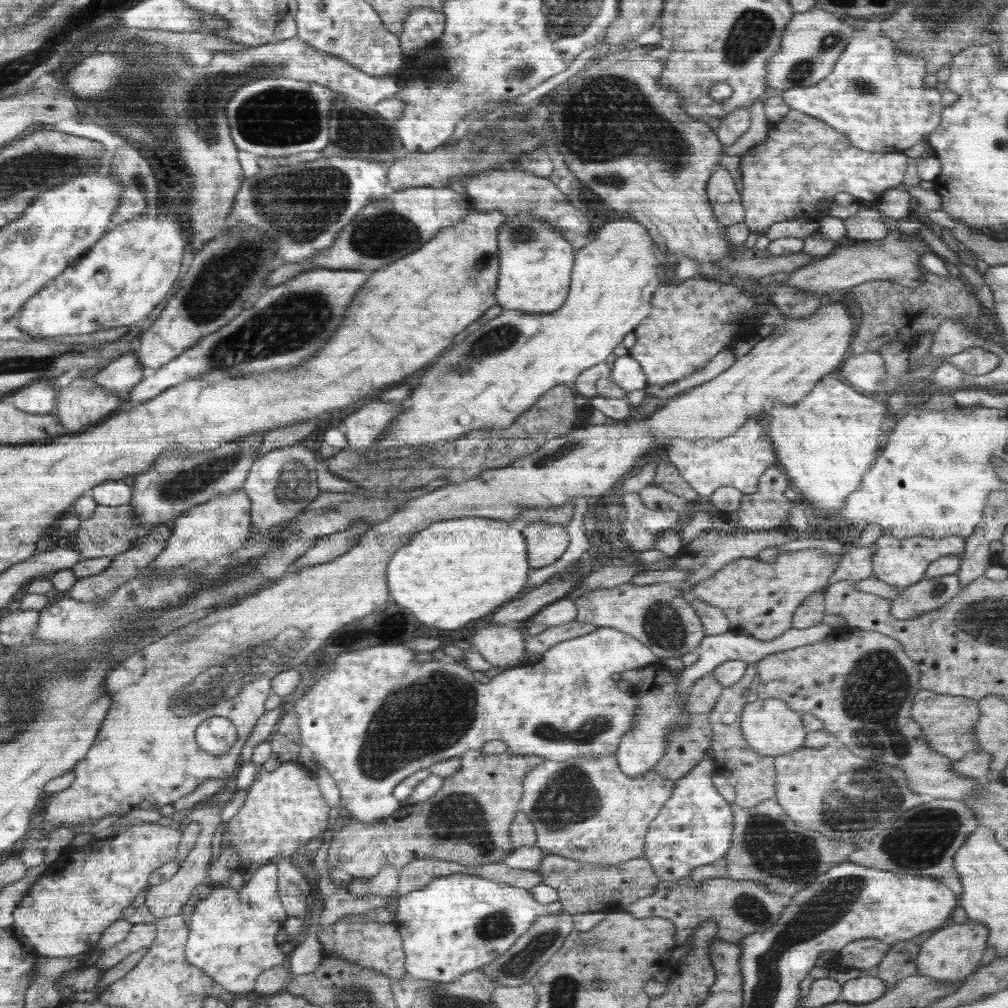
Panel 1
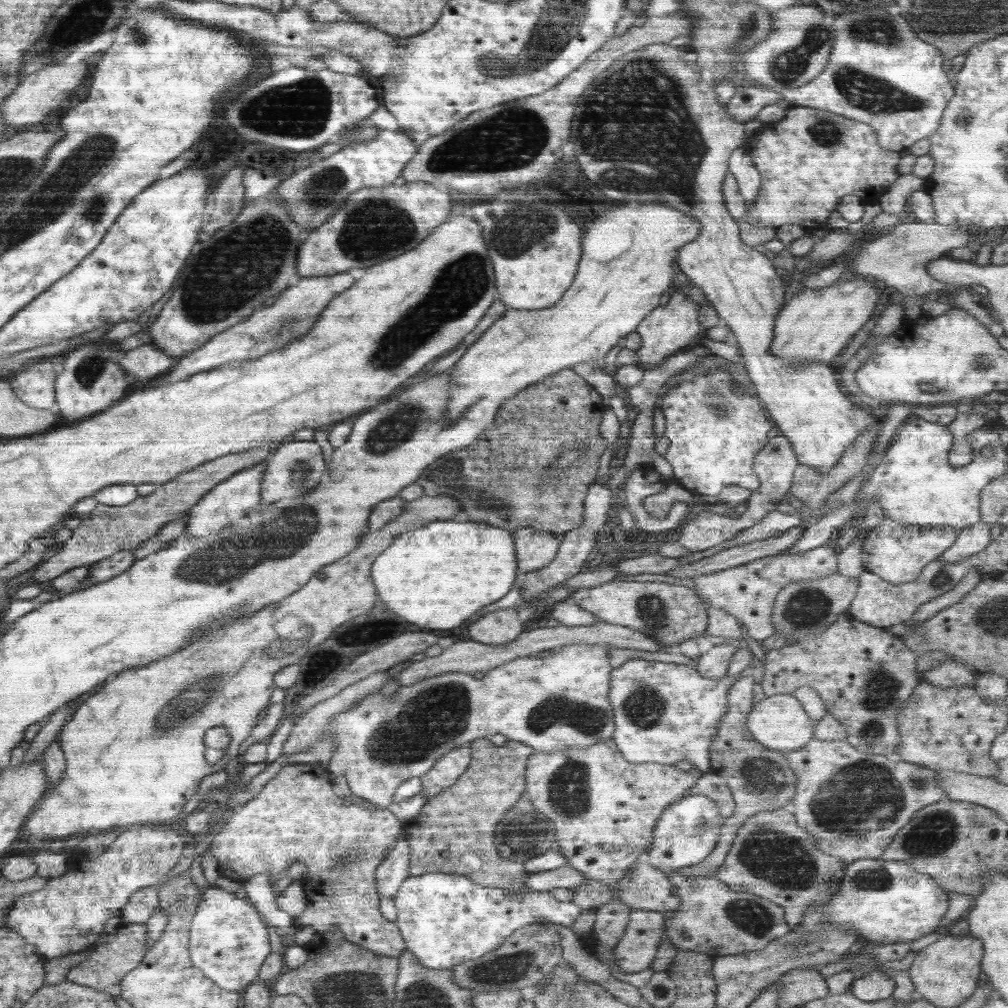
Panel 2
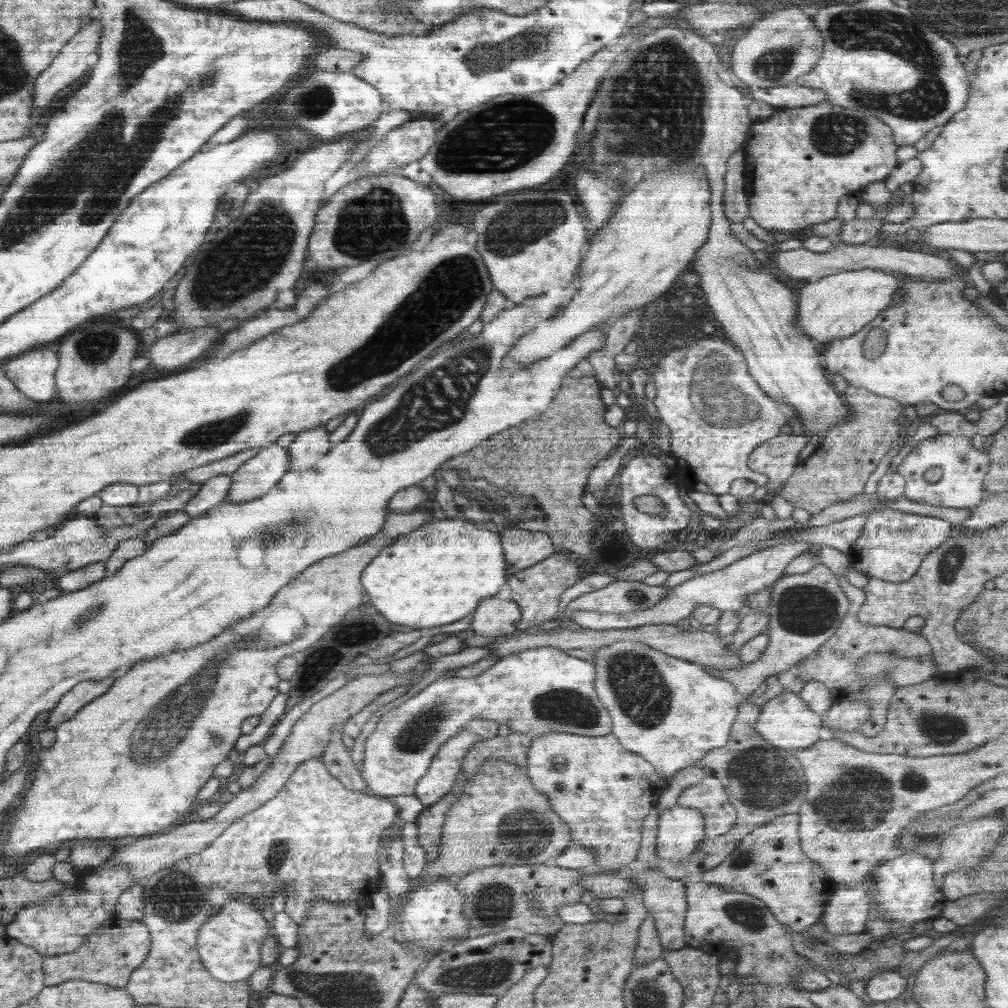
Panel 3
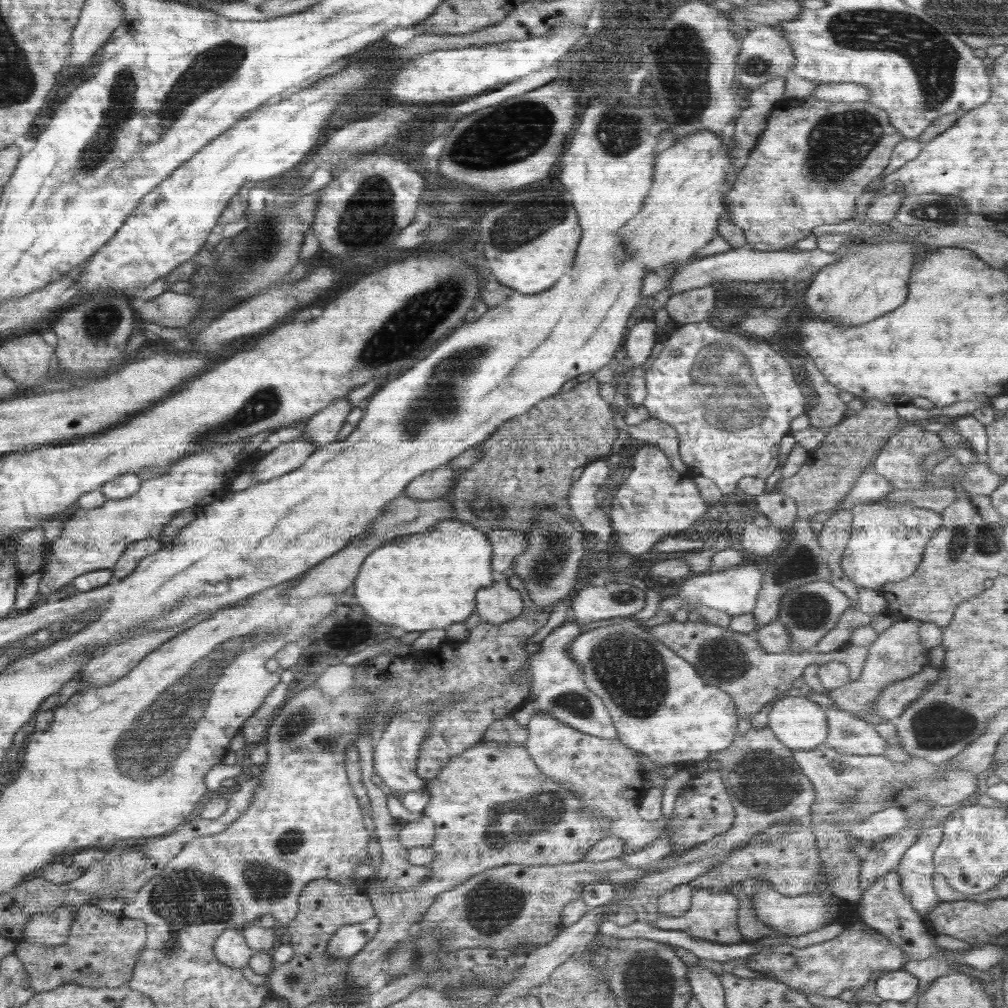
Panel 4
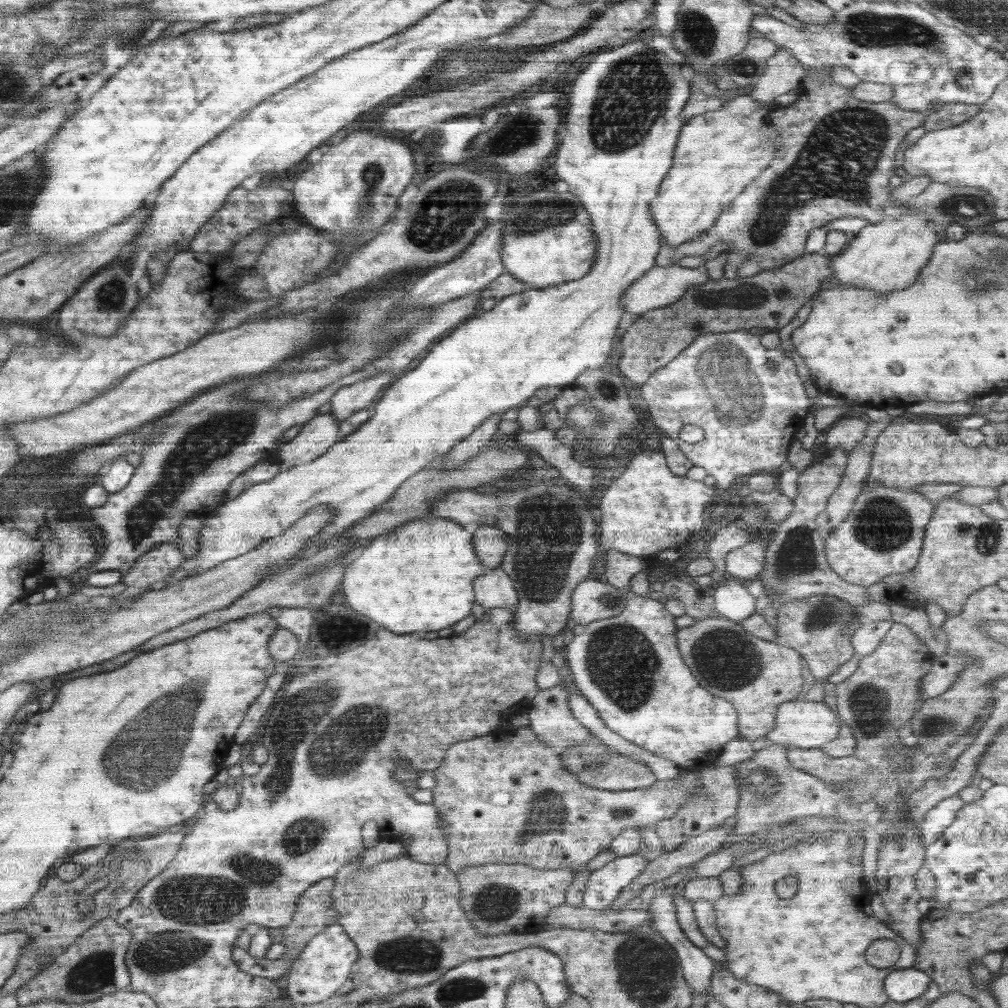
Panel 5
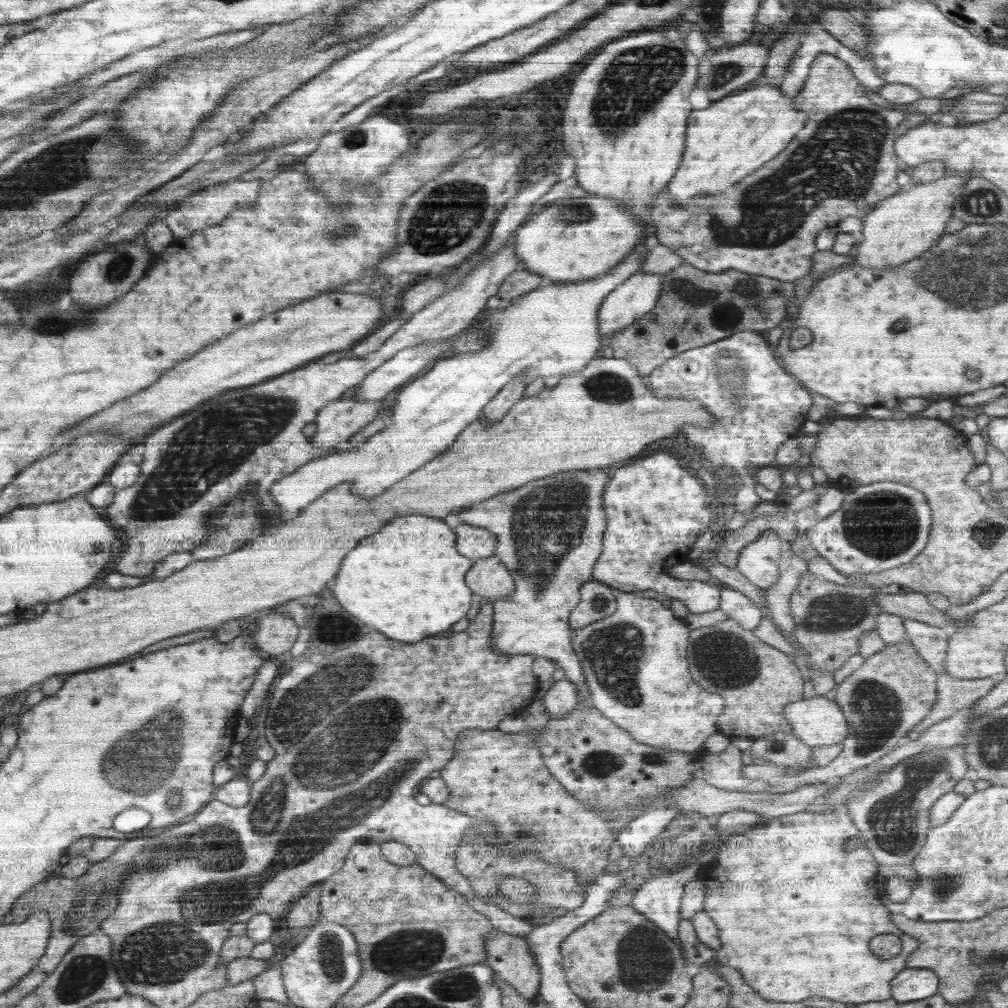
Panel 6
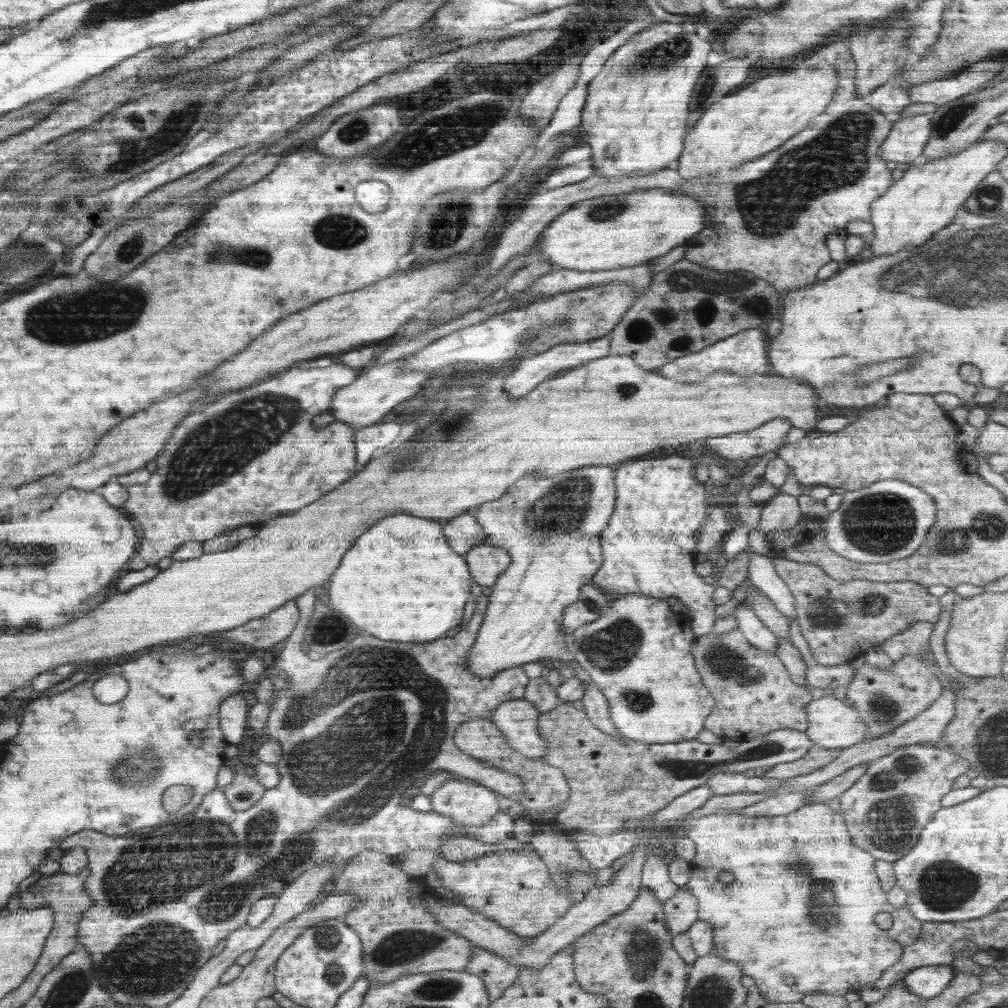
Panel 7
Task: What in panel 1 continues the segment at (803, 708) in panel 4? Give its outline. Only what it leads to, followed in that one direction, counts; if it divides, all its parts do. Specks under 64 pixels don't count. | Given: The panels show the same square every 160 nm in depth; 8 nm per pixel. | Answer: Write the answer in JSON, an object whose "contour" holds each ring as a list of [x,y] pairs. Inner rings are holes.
{"contour":[[[779,698],[757,699],[748,703],[742,711],[741,733],[748,746],[762,756],[782,756],[803,747],[807,730],[802,724],[802,714],[792,710]]]}

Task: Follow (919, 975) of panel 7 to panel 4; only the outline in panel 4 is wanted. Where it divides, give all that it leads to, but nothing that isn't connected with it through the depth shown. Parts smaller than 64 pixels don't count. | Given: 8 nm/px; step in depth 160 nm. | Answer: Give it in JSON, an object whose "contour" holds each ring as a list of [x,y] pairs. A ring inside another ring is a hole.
{"contour":[[[904,970],[880,975],[876,982],[876,994],[882,1001],[905,1002],[918,990],[918,978]]]}

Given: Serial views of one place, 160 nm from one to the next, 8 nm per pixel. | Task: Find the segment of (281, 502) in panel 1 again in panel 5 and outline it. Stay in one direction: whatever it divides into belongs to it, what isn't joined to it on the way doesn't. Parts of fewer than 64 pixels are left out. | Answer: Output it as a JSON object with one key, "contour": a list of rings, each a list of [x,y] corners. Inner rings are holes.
{"contour":[[[381,372],[362,382],[343,387],[332,396],[329,414],[333,414],[340,423],[346,421],[354,413],[374,406],[382,388],[393,382],[393,374]]]}

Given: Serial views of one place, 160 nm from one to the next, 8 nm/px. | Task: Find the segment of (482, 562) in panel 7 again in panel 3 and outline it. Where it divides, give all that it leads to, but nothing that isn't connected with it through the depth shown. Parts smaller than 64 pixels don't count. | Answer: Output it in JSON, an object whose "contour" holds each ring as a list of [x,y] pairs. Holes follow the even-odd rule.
{"contour":[[[491,596],[481,600],[480,608],[476,609],[472,630],[482,637],[512,636],[519,632],[518,625],[522,620],[522,611],[519,603]]]}

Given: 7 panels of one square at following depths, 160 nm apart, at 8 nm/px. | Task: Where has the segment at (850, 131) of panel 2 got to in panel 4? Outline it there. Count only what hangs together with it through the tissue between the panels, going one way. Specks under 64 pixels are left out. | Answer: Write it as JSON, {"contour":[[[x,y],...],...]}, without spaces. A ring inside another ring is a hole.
{"contour":[[[810,95],[799,99],[784,98],[772,109],[758,146],[750,154],[744,170],[737,174],[734,190],[726,194],[724,209],[733,223],[742,228],[747,244],[754,250],[793,250],[798,240],[811,235],[812,228],[852,218],[856,198],[862,196],[870,183],[884,176],[884,169],[890,162],[894,148],[904,139],[903,134],[890,124],[885,110],[880,110],[867,101],[845,103],[846,106],[844,103],[840,106],[838,104],[840,103],[818,100]]]}

